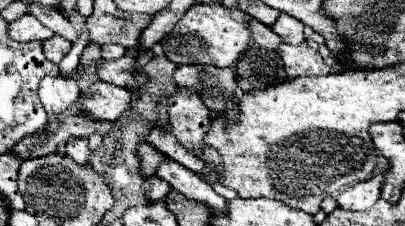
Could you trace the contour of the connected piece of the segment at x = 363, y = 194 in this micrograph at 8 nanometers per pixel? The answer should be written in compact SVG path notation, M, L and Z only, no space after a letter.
M378 174L366 182L354 184L352 188L338 194L338 206L344 210L368 210L380 198L380 188L384 182L384 174Z

